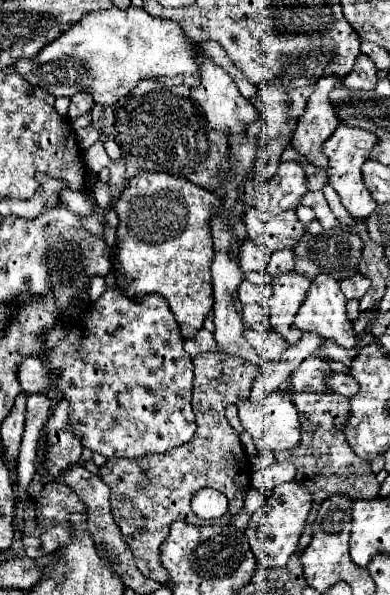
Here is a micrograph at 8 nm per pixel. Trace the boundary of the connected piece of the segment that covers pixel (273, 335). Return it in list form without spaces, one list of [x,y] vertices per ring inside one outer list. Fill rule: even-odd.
[[[252,328],[244,330],[244,338],[256,348],[256,352],[262,356],[262,359],[277,359],[289,347],[289,344],[281,334],[274,329],[270,329],[267,334],[260,334]]]

